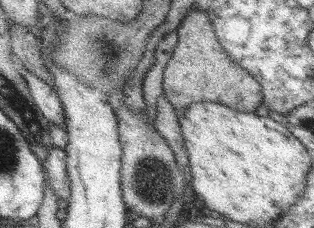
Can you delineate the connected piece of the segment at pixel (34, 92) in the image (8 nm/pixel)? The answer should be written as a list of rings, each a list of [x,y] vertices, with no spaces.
[[[23,69],[21,71],[31,95],[31,100],[35,107],[39,109],[39,113],[43,115],[43,119],[50,125],[57,127],[65,127],[65,112],[63,112],[63,104],[59,100],[59,96],[53,87],[39,79],[34,73]]]

